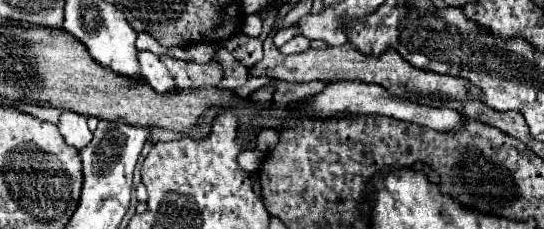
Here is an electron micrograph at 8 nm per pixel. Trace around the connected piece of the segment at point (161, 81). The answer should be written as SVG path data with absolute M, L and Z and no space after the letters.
M137 51L137 61L141 67L141 77L157 91L157 93L167 93L175 91L175 81L165 69L165 65L159 61L159 57L151 51Z

